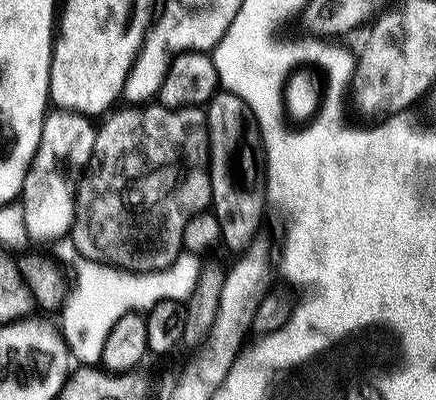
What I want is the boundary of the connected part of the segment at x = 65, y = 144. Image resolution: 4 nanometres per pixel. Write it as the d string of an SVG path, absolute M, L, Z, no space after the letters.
M60 109L50 110L46 114L37 152L25 175L19 196L30 240L38 239L41 243L48 239L56 241L66 238L72 232L77 208L75 180L89 164L89 153L95 145L96 136L97 127L88 115Z

